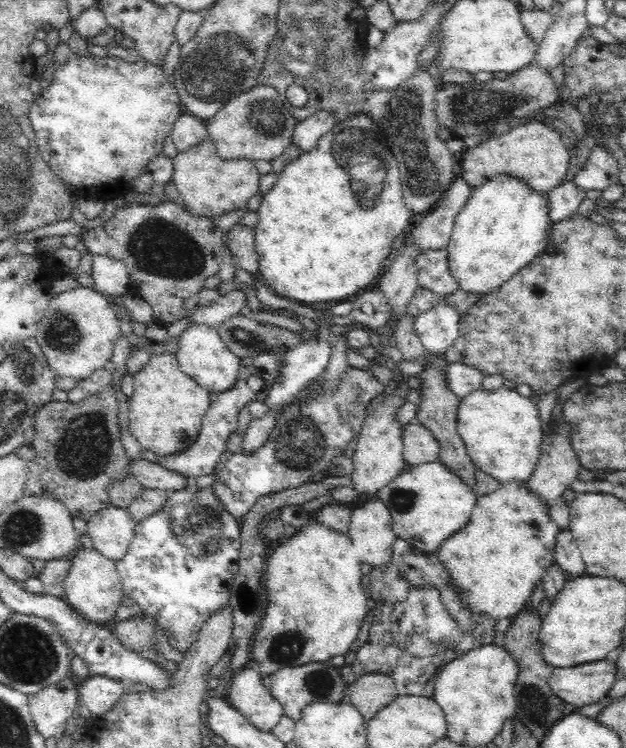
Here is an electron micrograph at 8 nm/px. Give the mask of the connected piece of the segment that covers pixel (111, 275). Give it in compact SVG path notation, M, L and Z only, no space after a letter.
M93 255L94 290L105 292L112 298L123 298L128 294L128 271L121 260L108 255Z

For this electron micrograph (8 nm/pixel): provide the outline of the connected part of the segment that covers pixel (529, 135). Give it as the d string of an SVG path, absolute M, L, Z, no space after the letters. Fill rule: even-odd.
M542 121L512 127L503 135L492 138L474 148L466 148L458 175L472 189L492 180L498 173L518 177L536 192L547 194L560 185L568 170L569 152L560 134Z

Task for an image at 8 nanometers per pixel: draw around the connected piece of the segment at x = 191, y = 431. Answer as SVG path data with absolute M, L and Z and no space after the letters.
M172 353L158 354L133 374L133 390L129 396L128 429L140 444L156 456L180 454L197 439L205 413L209 409L209 393L179 368Z

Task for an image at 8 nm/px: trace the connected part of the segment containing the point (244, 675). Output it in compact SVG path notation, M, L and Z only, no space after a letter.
M250 664L244 666L235 673L229 685L228 703L256 728L272 732L283 716L283 708L268 692L257 669Z

